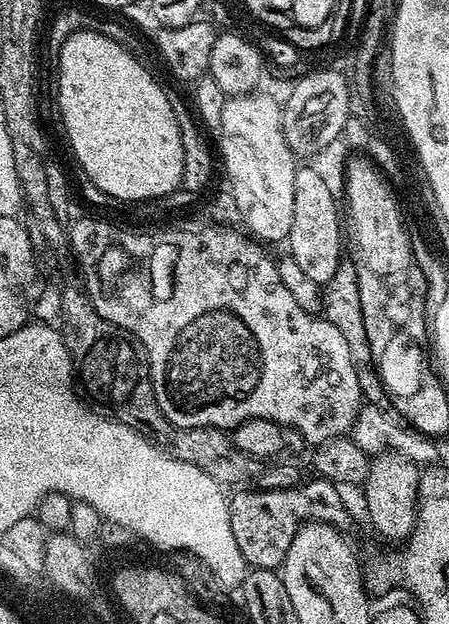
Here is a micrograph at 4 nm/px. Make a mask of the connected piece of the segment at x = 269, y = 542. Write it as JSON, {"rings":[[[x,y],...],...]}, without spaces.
{"rings":[[[316,477],[313,478],[313,483],[305,482],[303,485],[290,488],[288,490],[265,490],[261,493],[259,490],[253,489],[254,491],[248,491],[252,489],[240,489],[240,491],[235,496],[234,494],[231,496],[230,502],[228,504],[228,508],[230,509],[230,521],[227,526],[230,528],[230,538],[234,541],[238,541],[238,549],[242,549],[242,557],[246,557],[246,561],[248,562],[249,568],[252,569],[276,569],[283,564],[284,558],[286,557],[286,549],[290,549],[290,541],[294,541],[294,533],[298,530],[301,525],[308,520],[315,521],[317,523],[330,523],[333,527],[337,529],[344,529],[344,526],[348,523],[348,511],[344,508],[344,503],[340,500],[340,495],[338,492],[337,484],[323,478]]]}

